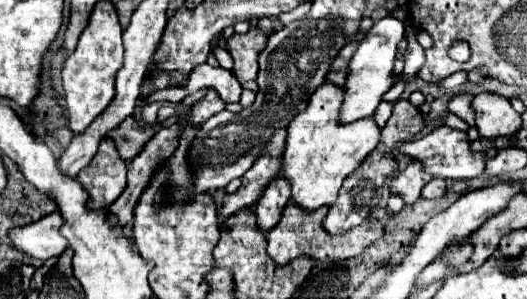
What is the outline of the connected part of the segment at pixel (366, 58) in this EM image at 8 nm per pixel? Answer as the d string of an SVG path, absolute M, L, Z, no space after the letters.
M388 16L388 18L374 22L374 26L370 28L366 38L360 42L358 50L354 52L352 60L348 62L348 78L344 84L346 96L344 96L344 104L342 104L342 112L340 112L340 122L346 124L346 122L354 122L354 120L374 114L382 96L390 90L390 86L396 80L394 62L396 62L396 52L398 52L400 40L402 40L402 22L400 20Z

